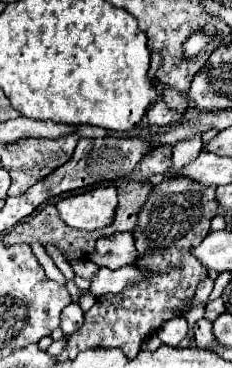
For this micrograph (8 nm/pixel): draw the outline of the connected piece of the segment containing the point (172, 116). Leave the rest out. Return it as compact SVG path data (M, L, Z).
M157 100L145 114L145 120L149 126L169 126L169 124L175 124L179 118L181 114L177 114L175 110L169 110L163 100Z

